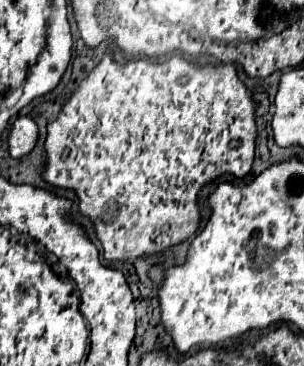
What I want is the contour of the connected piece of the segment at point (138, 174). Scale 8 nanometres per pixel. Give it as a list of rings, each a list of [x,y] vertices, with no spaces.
[[[108,50],[103,56],[103,60],[93,68],[93,72],[75,90],[71,100],[61,110],[59,118],[55,122],[49,122],[47,140],[45,140],[47,170],[43,174],[43,178],[53,186],[73,188],[77,192],[79,212],[93,220],[95,232],[105,248],[107,260],[127,260],[127,258],[139,258],[143,254],[159,254],[165,248],[179,244],[195,234],[195,230],[199,226],[197,194],[205,182],[211,182],[221,174],[233,174],[237,178],[243,178],[251,170],[251,162],[253,162],[253,154],[255,154],[255,114],[253,112],[255,112],[255,104],[253,104],[249,92],[245,90],[243,82],[237,78],[233,63],[217,63],[215,66],[199,68],[199,66],[183,60],[181,56],[171,56],[163,62],[139,58],[139,60],[129,60],[125,64],[117,64],[113,52]]]

